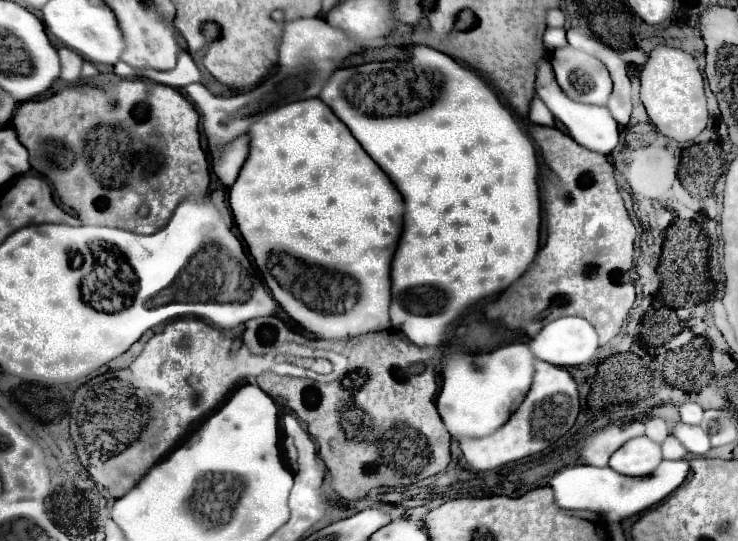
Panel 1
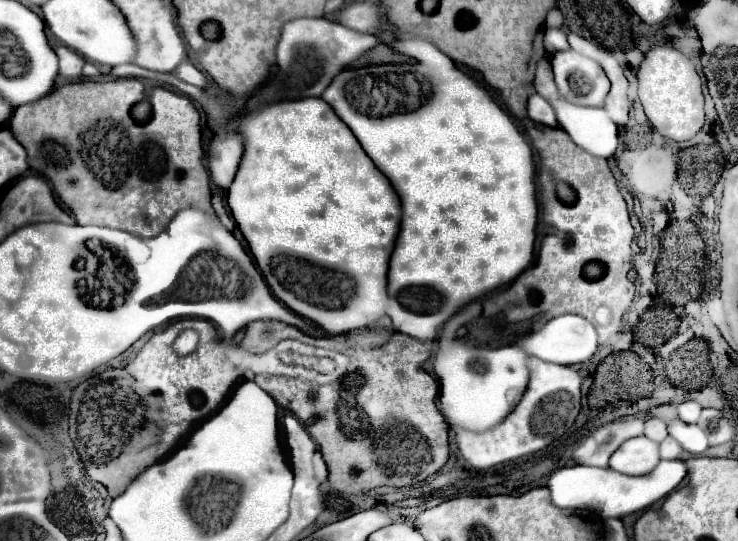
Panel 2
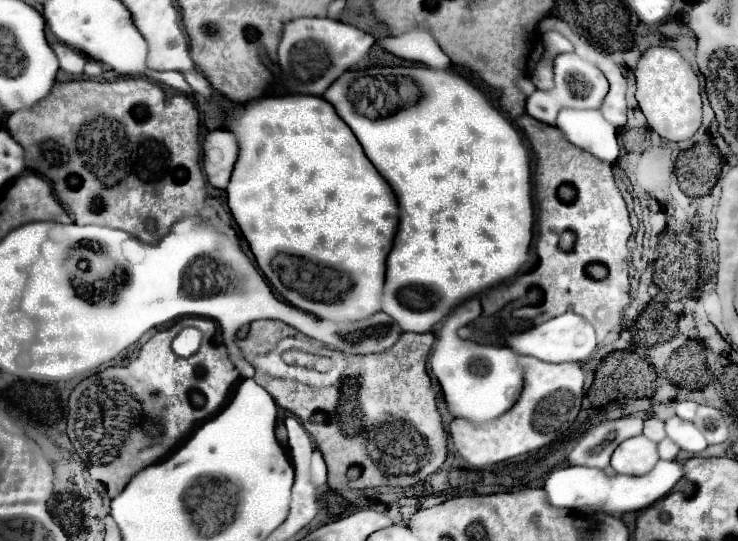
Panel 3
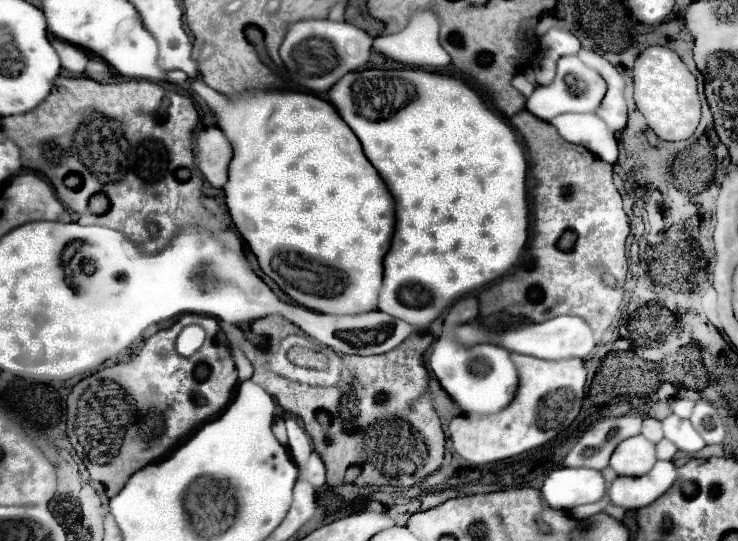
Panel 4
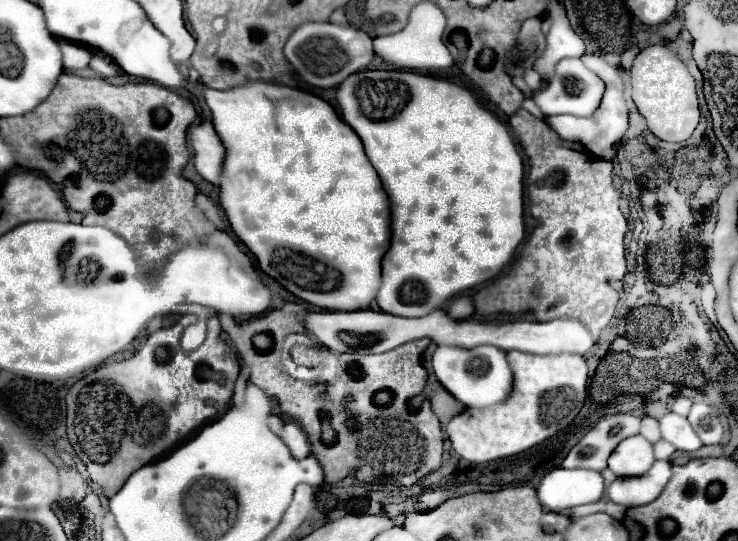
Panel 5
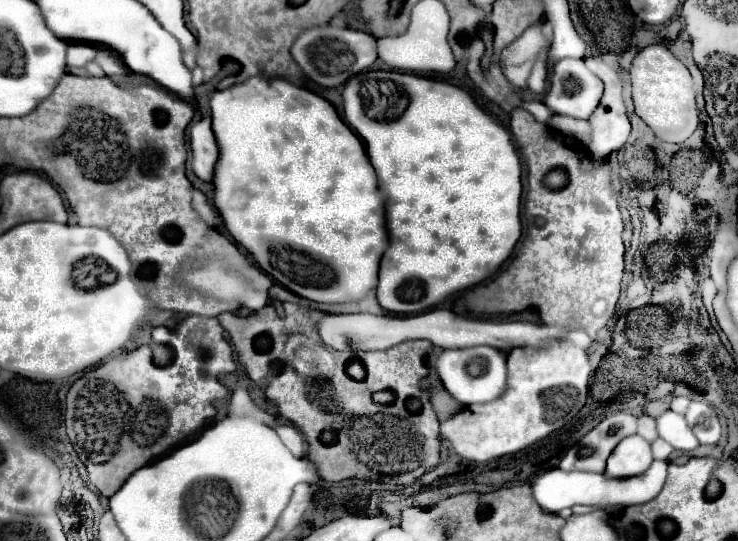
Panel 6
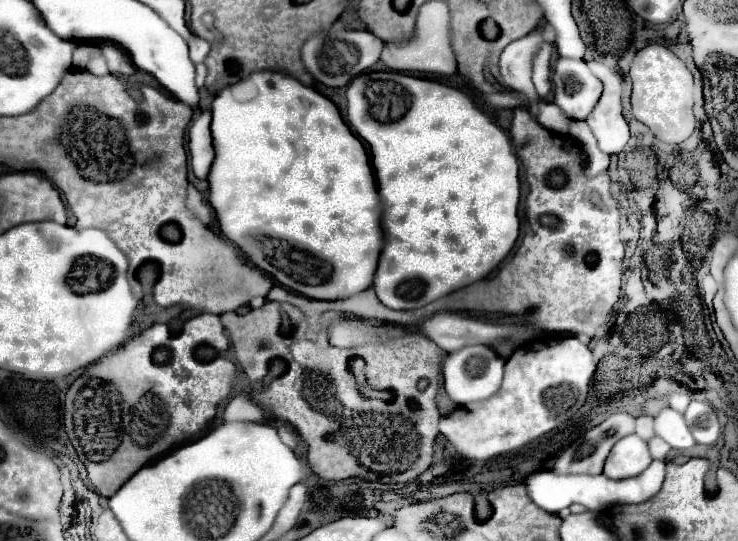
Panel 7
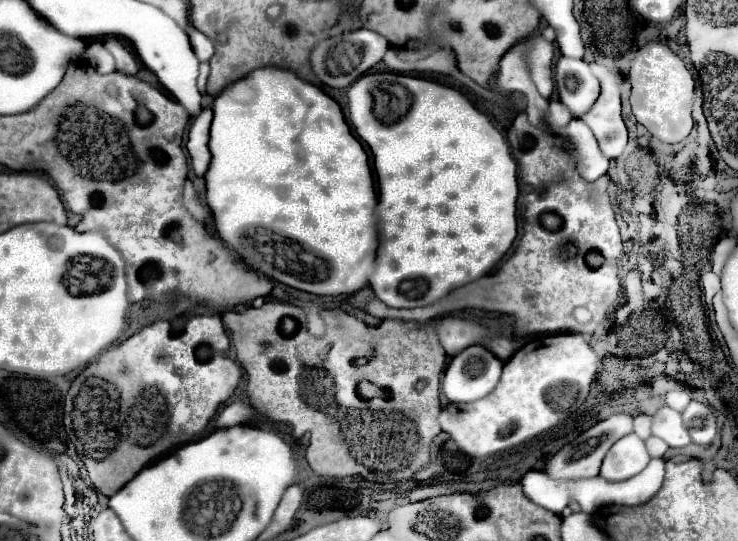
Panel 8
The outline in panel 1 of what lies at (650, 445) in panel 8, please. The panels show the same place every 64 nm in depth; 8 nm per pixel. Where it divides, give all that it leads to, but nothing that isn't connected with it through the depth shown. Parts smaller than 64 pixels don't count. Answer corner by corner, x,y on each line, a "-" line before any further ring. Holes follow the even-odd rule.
668,436
662,442
662,458
664,460
680,460
684,456
686,456
686,448
674,436

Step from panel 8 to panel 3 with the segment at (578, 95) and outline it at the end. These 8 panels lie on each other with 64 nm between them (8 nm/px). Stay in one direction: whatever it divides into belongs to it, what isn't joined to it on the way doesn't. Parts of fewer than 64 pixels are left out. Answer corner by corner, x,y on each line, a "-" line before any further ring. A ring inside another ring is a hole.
560,54
554,60
554,88
536,90
526,102
526,112
544,124
554,124
562,108
578,108
578,110
600,108
606,94
608,94
608,80
596,66
586,64
576,54

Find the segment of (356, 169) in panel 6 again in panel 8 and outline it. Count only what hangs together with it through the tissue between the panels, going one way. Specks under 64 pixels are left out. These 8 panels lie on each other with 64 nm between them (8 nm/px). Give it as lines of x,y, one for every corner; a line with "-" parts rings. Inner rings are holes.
264,66
250,76
226,86
222,94
214,100
214,120
210,128
210,166
208,172
204,174
206,180
206,204
212,210
214,224
218,230
218,236
254,270
260,274
282,282
286,286
292,286
296,290
304,290
310,294
320,294
320,296
338,296
338,294
352,294
358,292
366,282
372,264
376,256
376,226
374,226
374,208
376,208
376,194
372,186
372,172
368,166
368,156
362,148
362,144
352,136
350,126
344,120
344,114
338,106
336,100
332,100
322,88
298,78
292,70
286,68
276,68
276,66

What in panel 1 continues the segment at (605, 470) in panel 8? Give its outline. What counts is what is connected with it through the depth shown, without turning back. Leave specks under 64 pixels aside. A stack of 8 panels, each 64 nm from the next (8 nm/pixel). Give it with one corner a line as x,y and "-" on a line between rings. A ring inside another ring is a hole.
646,436
632,438
610,458
610,468
626,476
648,476
662,462
660,444

